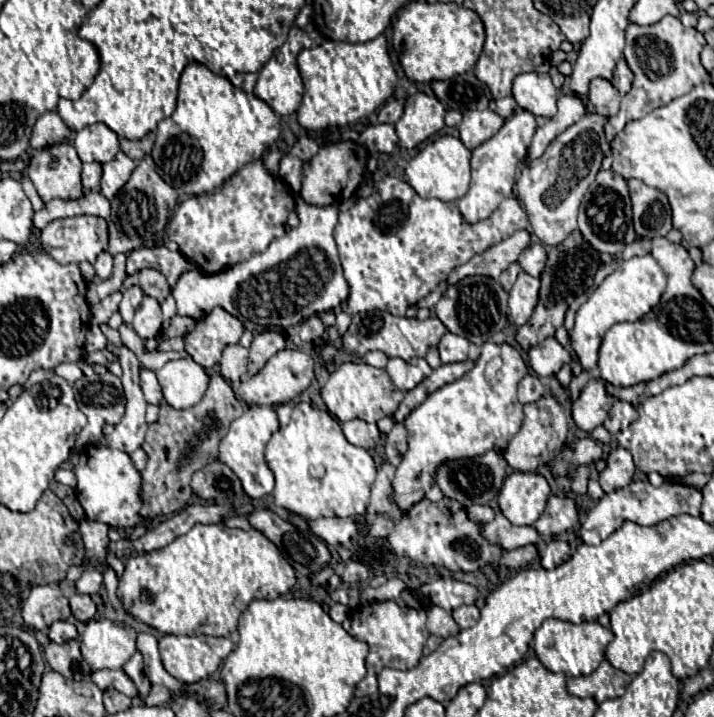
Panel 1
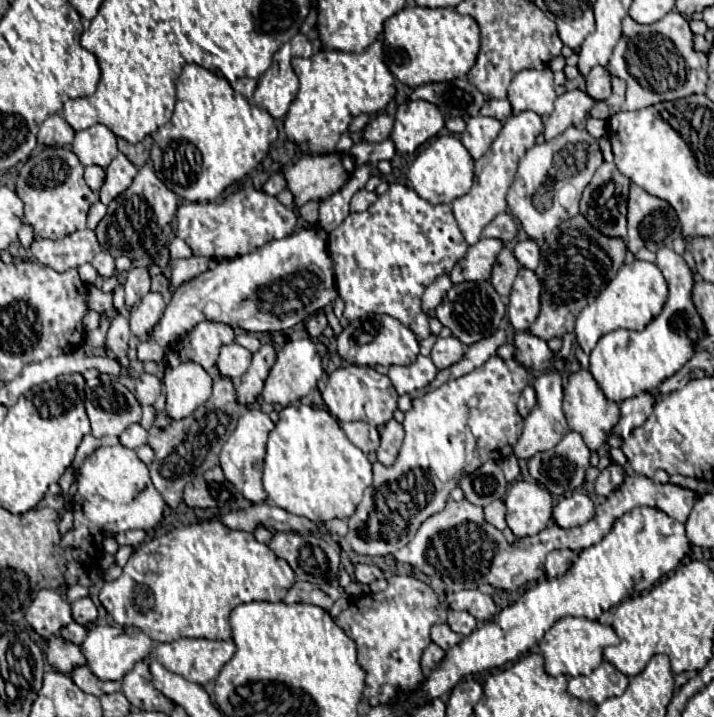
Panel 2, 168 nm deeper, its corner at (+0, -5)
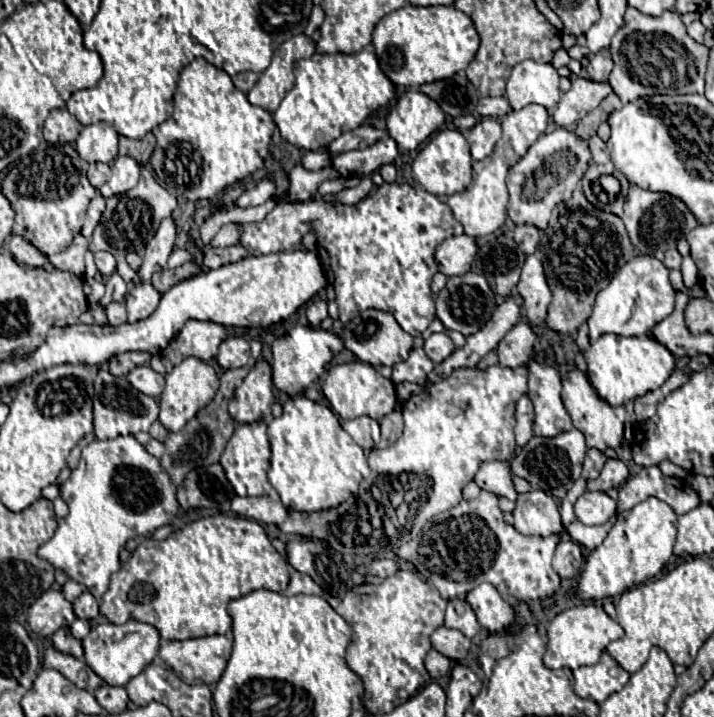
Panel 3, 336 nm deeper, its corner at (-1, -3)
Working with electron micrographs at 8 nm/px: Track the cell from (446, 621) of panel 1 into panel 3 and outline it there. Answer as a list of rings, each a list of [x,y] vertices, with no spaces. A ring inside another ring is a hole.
[[[446,626],[436,628],[430,638],[432,638],[432,646],[438,652],[442,652],[444,656],[448,656],[450,660],[456,660],[456,662],[460,662],[470,648],[470,640],[460,630],[452,630]]]

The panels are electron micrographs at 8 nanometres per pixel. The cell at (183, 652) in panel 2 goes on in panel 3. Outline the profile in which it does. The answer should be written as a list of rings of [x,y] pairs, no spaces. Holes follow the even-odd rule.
[[[204,636],[190,640],[161,640],[158,656],[178,674],[186,684],[214,684],[222,676],[232,652],[232,640],[228,636]]]

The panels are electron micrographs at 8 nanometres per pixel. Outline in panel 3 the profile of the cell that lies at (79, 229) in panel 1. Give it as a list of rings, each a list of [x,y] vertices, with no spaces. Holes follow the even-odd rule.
[[[78,234],[66,250],[48,256],[48,262],[58,270],[66,270],[66,272],[72,272],[76,276],[82,276],[86,252],[88,252],[88,240],[82,234]]]

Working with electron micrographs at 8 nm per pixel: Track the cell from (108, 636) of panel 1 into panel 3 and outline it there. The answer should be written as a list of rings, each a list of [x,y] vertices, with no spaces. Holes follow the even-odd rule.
[[[128,620],[126,624],[112,622],[96,622],[90,634],[82,640],[86,664],[110,686],[126,686],[130,678],[140,674],[158,654],[160,634],[154,626],[142,624],[136,620]]]

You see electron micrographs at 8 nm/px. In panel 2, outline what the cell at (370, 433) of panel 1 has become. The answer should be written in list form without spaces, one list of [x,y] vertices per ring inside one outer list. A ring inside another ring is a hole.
[[[345,422],[341,424],[343,432],[347,438],[361,448],[365,454],[375,452],[380,445],[380,435],[376,427],[372,427],[365,422]]]

